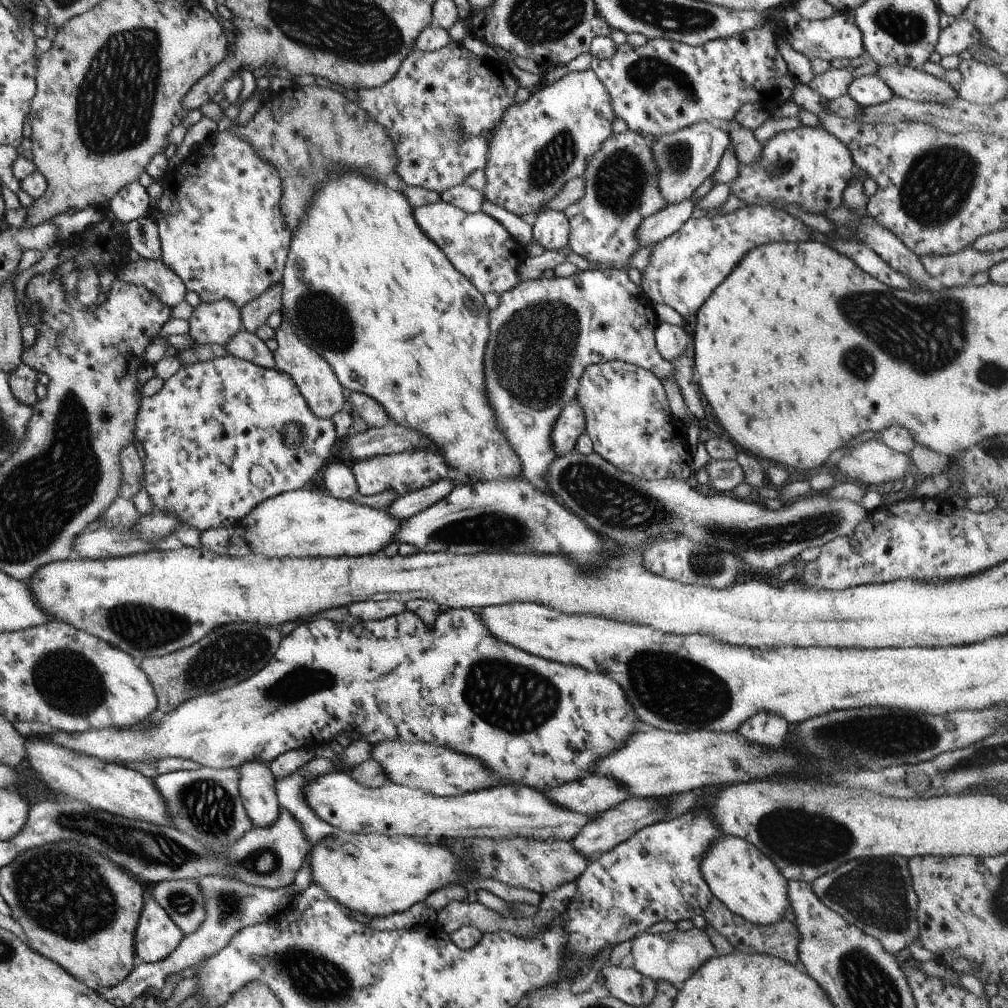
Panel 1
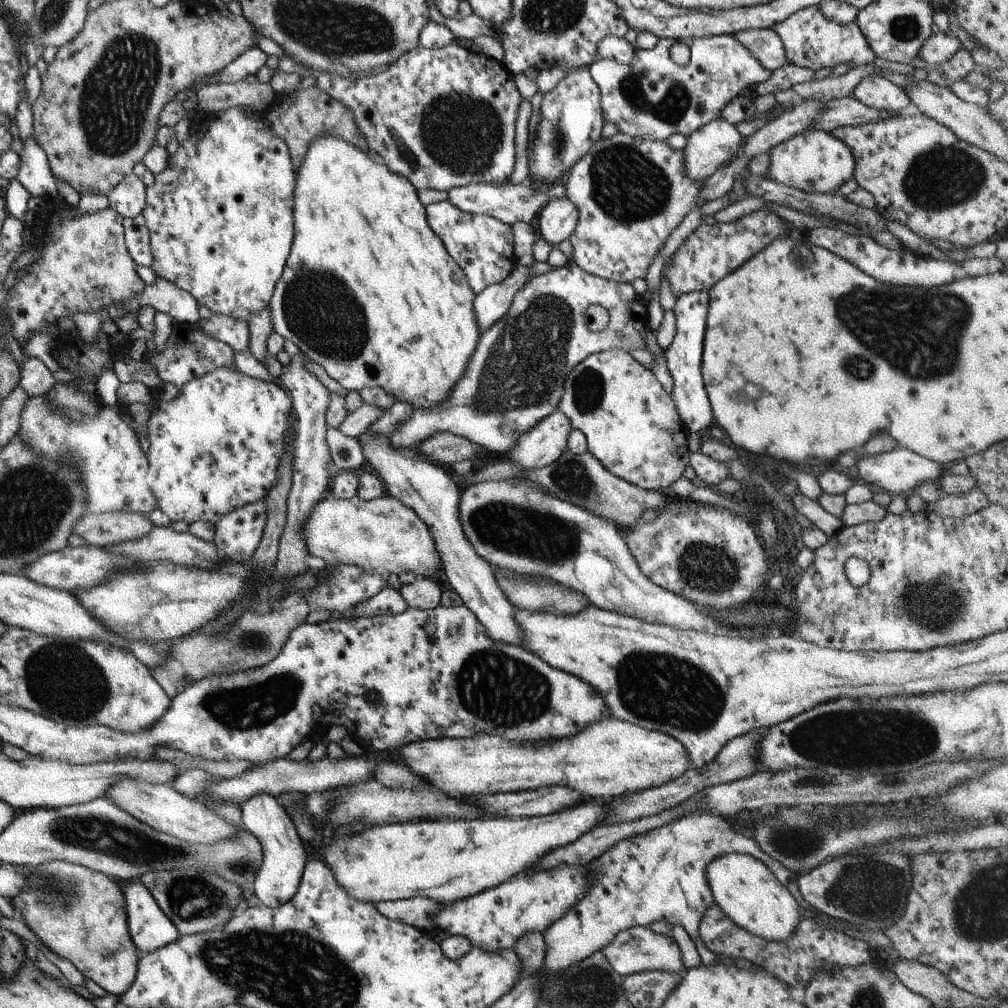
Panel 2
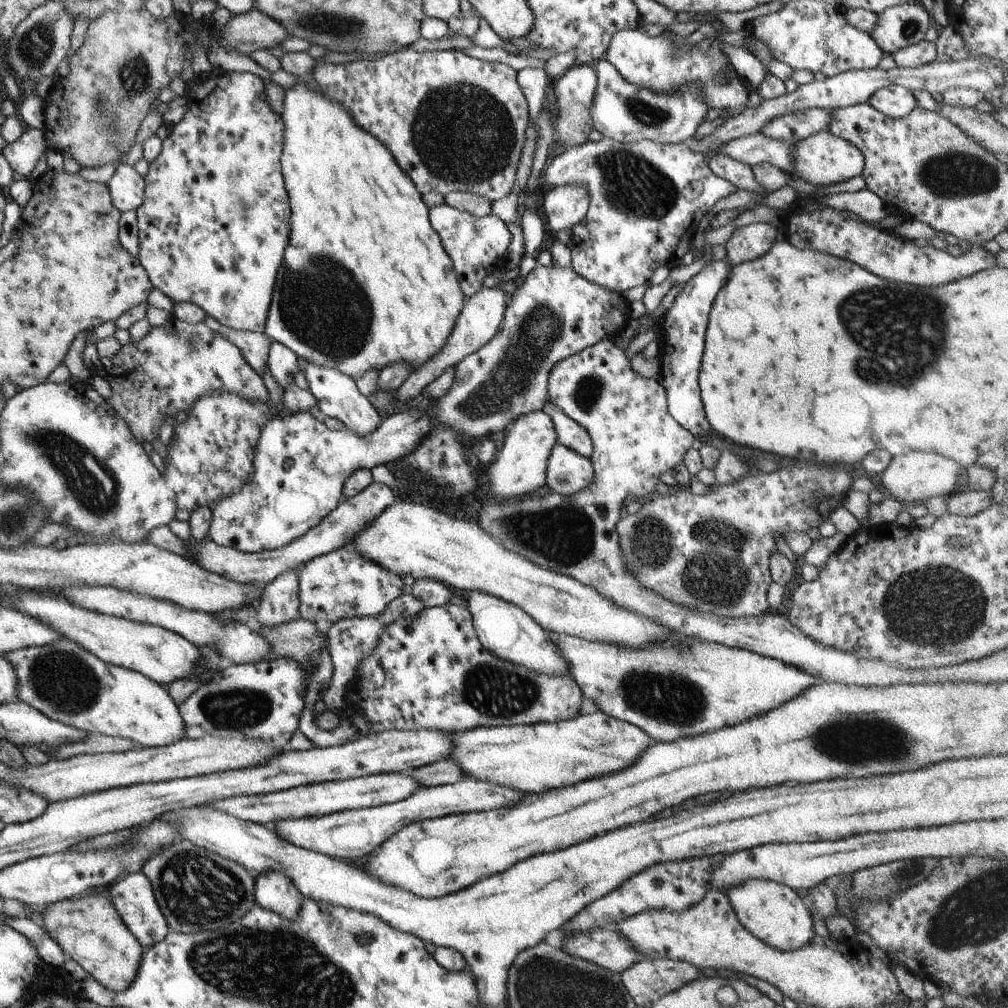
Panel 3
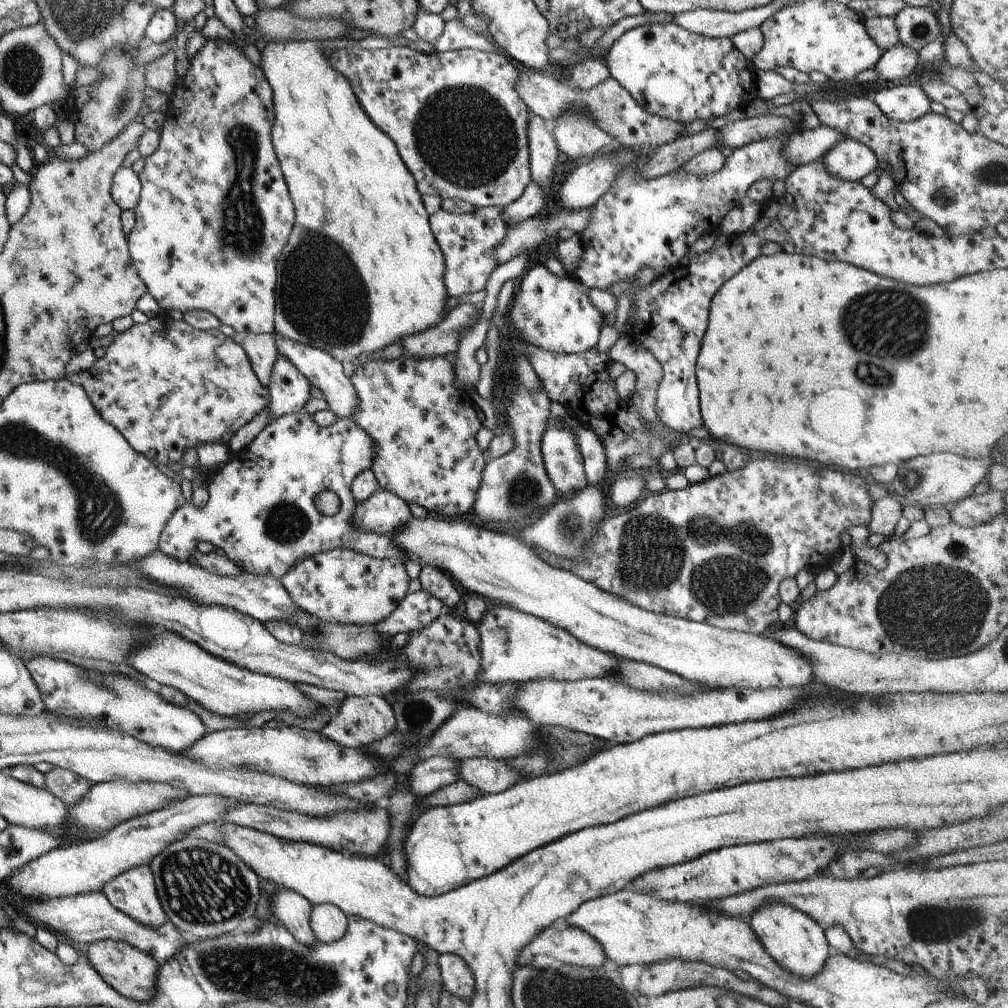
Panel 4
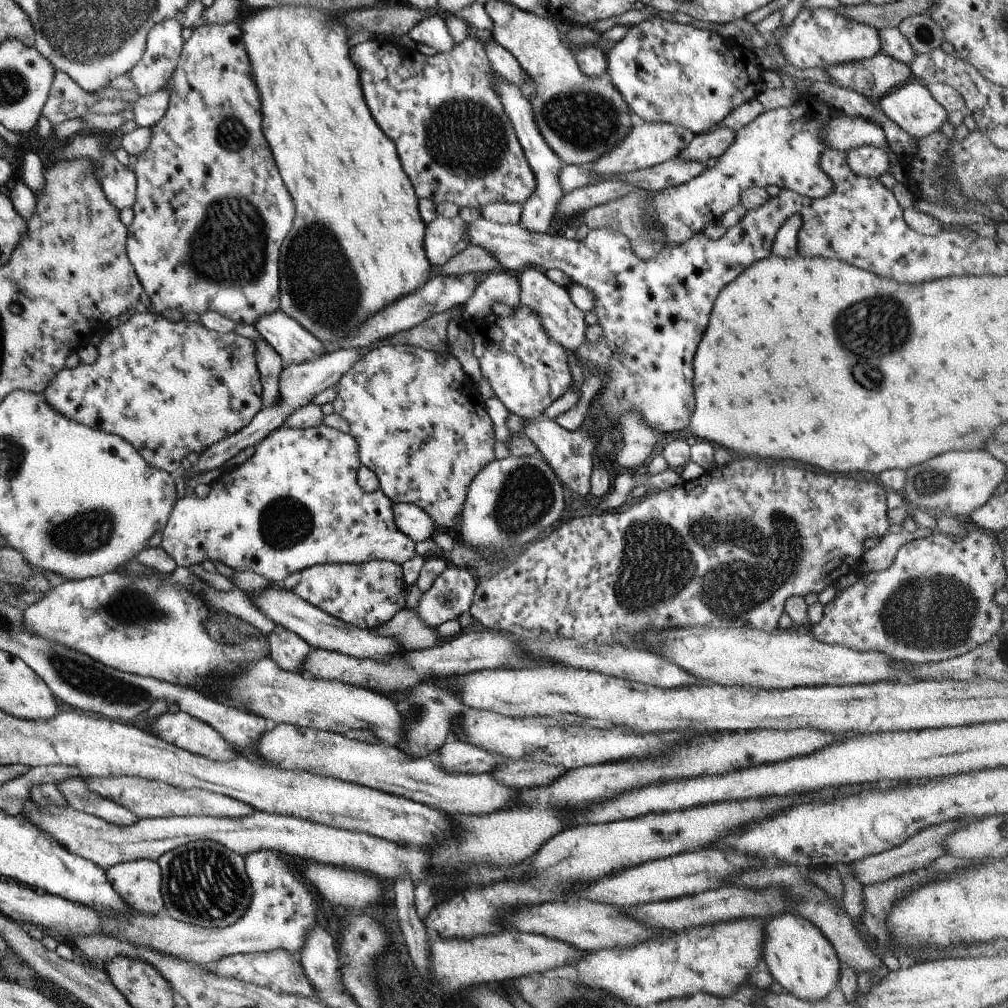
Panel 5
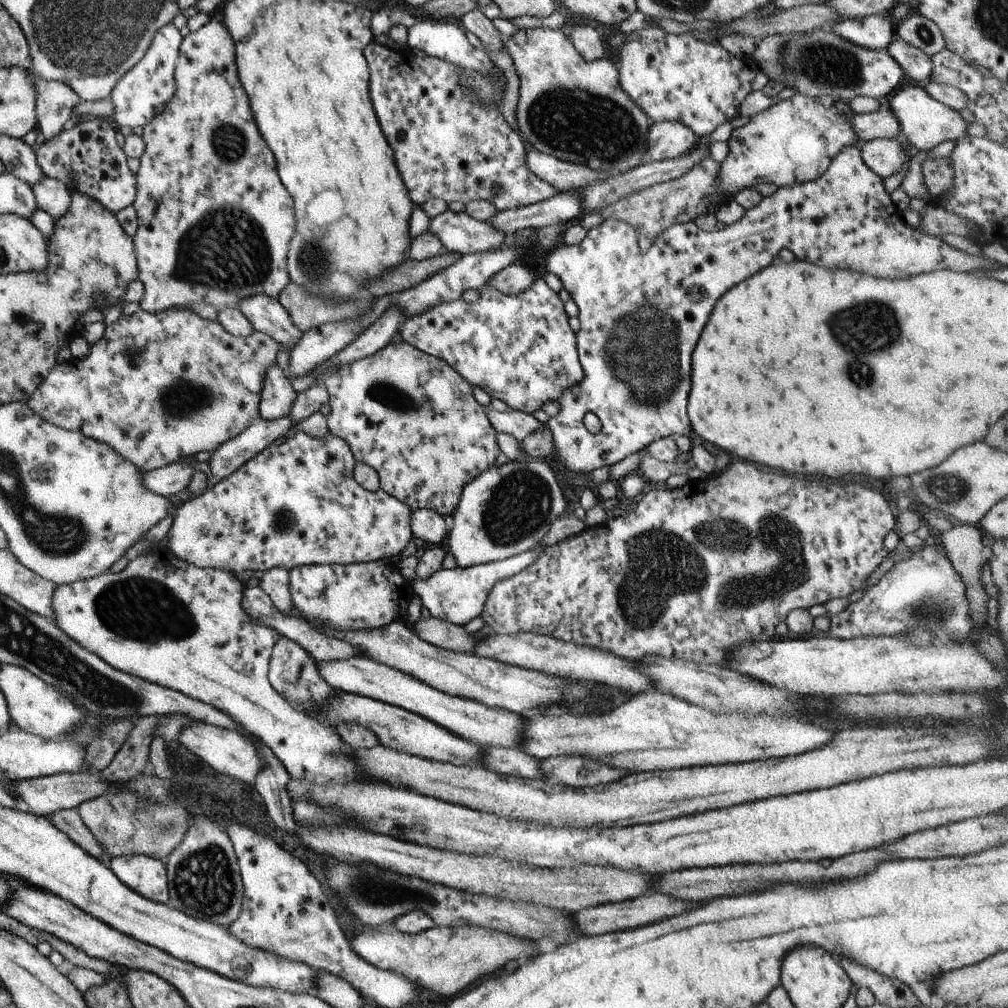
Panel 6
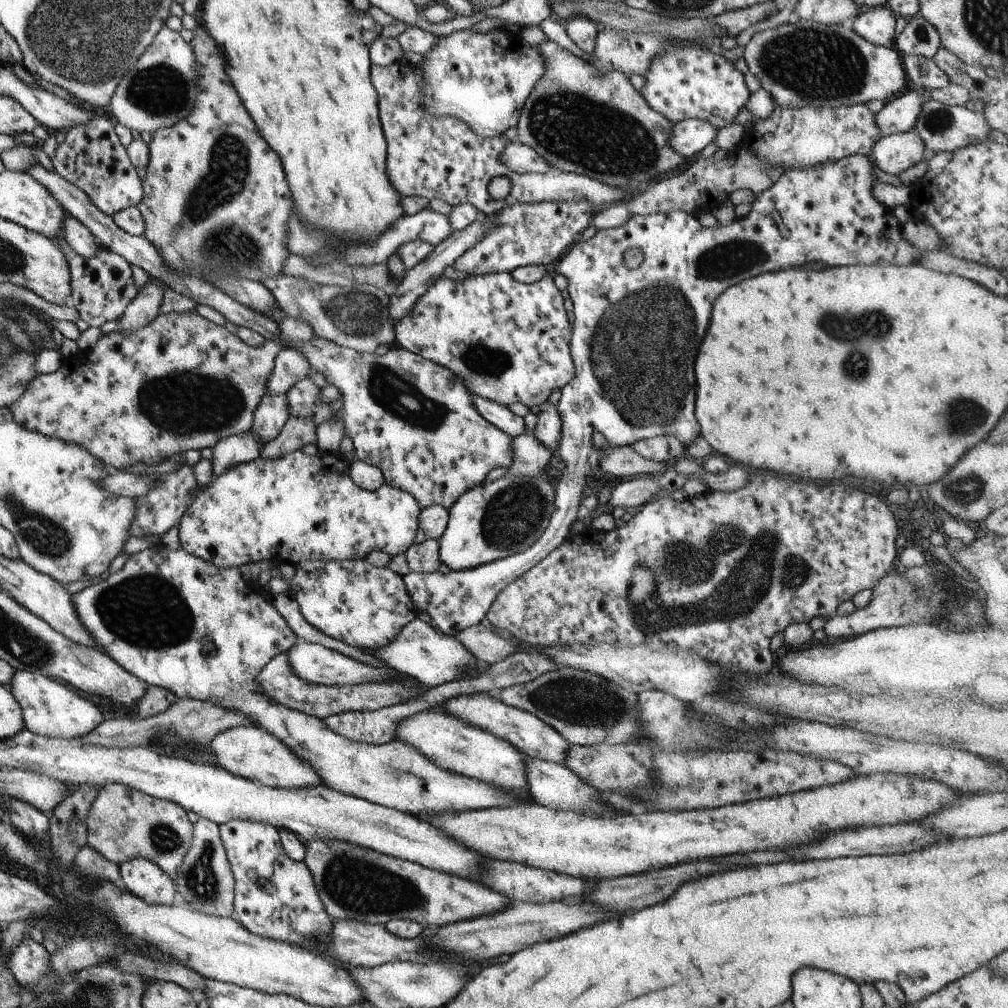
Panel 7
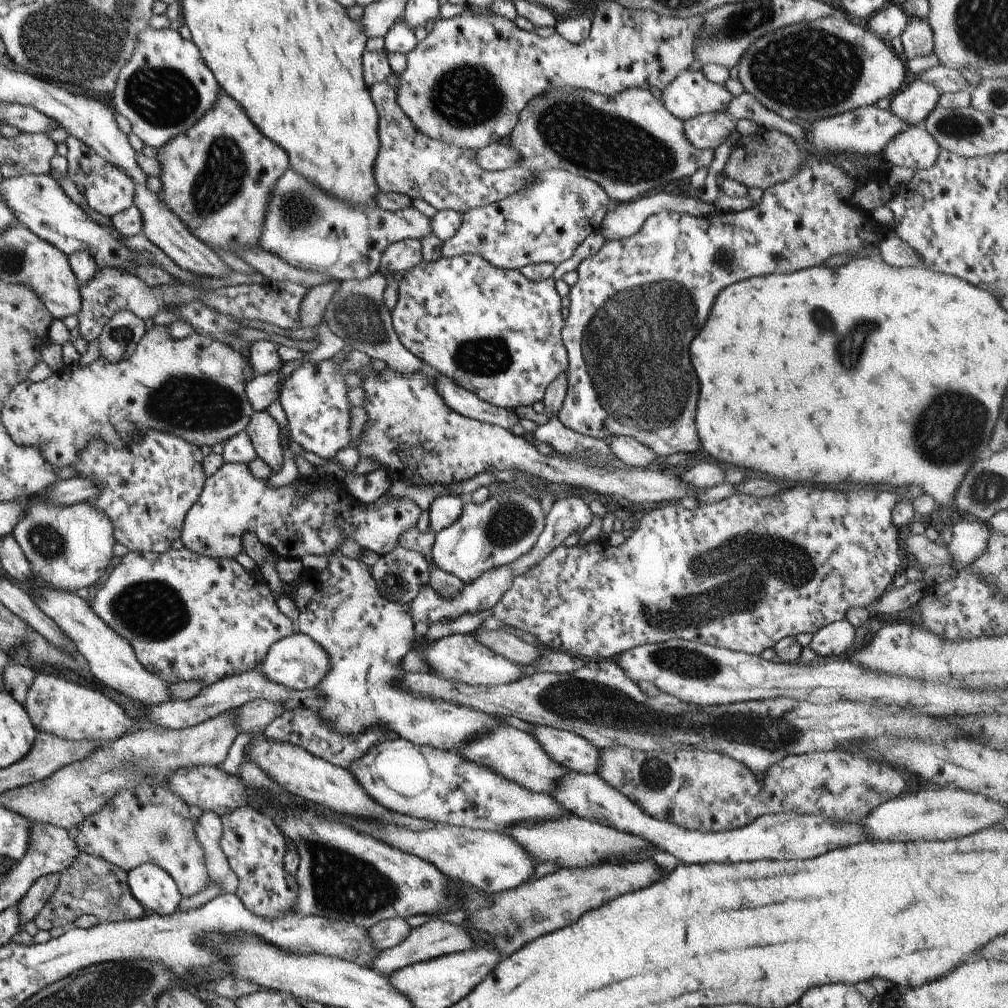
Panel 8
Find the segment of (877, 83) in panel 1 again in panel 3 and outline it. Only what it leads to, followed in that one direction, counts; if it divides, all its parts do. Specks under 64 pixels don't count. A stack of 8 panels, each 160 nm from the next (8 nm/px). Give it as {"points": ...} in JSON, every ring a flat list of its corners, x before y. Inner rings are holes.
{"points":[[898,84,878,88,866,100,876,111,892,119,907,116,916,107,912,91]]}

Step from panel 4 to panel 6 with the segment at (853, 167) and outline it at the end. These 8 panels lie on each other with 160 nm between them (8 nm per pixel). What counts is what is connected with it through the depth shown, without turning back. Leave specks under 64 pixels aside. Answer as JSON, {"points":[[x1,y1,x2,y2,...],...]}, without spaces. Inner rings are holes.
{"points":[[899,138,873,139,859,144,860,159,880,179,895,174,909,160,899,141]]}

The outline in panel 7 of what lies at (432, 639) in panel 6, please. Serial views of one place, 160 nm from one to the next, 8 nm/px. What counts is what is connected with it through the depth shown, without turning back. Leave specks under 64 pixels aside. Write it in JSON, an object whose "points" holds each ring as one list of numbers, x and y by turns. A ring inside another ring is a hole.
{"points":[[481,624,464,628,453,637,481,664,492,665,519,648,509,636,503,640]]}

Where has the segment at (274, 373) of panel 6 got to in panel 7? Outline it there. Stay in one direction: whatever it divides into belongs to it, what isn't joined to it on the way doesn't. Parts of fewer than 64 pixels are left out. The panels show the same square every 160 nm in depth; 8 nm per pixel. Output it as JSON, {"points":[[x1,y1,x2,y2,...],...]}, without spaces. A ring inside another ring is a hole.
{"points":[[265,393,256,406,249,433,257,435,262,440,263,446,279,434,288,416,286,396,284,394,270,395]]}

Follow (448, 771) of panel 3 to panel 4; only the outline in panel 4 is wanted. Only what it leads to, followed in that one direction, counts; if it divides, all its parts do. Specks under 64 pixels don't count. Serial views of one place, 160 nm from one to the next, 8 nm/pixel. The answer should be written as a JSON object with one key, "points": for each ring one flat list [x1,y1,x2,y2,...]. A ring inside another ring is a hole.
{"points":[[485,757,461,759,456,771,459,779,477,787,483,794,501,792,522,778,500,759]]}

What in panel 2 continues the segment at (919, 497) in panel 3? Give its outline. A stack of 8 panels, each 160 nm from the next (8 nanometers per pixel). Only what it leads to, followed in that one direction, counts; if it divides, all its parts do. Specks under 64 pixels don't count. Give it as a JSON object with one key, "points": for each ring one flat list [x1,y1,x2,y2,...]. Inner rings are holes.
{"points":[[895,446,881,453,872,455,864,454,862,458,856,460,855,470,857,470,859,478,865,480,866,484,875,491,883,492,890,496,899,493,906,497,912,494,913,488,921,482,925,482,925,480,933,481,934,478,939,478,941,472,944,472,945,467,941,467,936,462,919,456,909,449]]}

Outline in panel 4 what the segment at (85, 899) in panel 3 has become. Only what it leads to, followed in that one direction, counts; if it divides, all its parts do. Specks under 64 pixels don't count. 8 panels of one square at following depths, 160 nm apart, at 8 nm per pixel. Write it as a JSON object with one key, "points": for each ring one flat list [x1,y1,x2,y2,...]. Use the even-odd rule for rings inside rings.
{"points":[[101,939,87,943,86,956,103,982,121,996,136,1001,146,1001,154,993,154,978,159,964,150,954,123,941]]}

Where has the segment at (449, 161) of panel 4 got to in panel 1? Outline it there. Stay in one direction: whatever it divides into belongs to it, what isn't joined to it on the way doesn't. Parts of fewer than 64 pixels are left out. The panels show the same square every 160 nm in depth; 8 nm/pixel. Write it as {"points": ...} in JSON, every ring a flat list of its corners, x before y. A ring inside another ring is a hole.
{"points":[[450,41,444,48,441,48,433,52,422,52,414,48,409,52,409,55,404,58,399,66,397,72,391,80,385,82,383,86,377,86,377,88,361,88,357,90,356,100,357,106,371,118,375,120,379,126,385,128,391,144,395,146,395,156,397,156,397,164,395,164,394,179,402,180,407,187,423,188,425,190,431,190,439,194,443,193,444,190,461,185,463,180,473,174,475,170,485,170,485,162,487,162,487,148,489,148,489,136,491,136,491,130,499,124,505,108,509,108,514,102,515,92,518,89,517,82,513,80,508,66,504,61,493,58,487,58,487,56,475,56,475,54,469,52,463,48,461,43]]}

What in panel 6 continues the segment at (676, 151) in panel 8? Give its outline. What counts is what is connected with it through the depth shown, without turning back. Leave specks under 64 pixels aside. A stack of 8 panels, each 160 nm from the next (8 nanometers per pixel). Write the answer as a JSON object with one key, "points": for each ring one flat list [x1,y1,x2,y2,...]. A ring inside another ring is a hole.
{"points":[[549,27,517,29,511,36,503,37,502,46,509,54,519,79,514,111,519,134,535,150,613,176,626,173,646,161,647,116,621,90,615,64,607,58,584,61,567,36,559,29]]}

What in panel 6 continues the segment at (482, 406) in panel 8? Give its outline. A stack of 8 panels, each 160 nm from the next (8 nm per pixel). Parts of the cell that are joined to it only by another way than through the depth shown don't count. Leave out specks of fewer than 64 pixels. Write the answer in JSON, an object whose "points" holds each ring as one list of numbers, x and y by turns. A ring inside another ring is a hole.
{"points":[[485,408,487,420,497,433,510,434,515,440,523,440,528,434,540,429,545,424,537,421,532,414,521,411,498,412,494,409]]}

